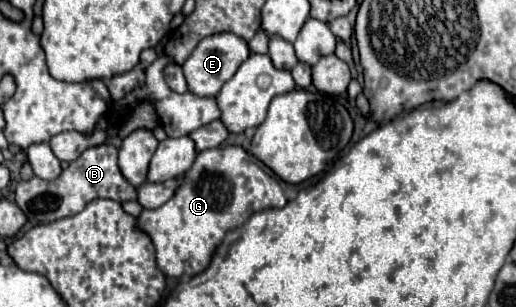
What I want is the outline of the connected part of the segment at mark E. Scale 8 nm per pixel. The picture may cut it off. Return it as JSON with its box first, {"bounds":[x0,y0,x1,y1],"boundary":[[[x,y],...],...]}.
{"bounds":[183,32,249,96],"boundary":[[[223,32],[223,34],[213,34],[203,38],[193,50],[193,54],[187,58],[187,62],[183,64],[189,90],[197,96],[217,96],[221,86],[237,72],[241,62],[245,62],[247,58],[249,58],[249,46],[243,38],[235,34]]]}

